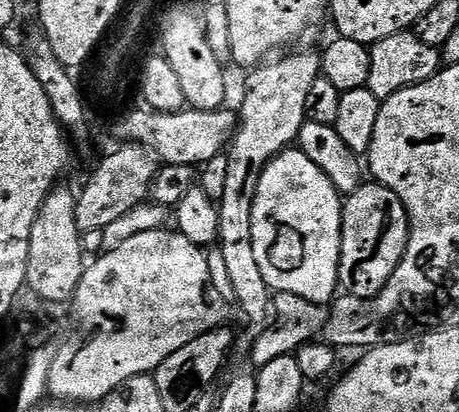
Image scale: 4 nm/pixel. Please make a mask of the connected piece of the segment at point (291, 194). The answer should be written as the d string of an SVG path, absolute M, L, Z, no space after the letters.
M299 150L280 152L267 166L267 170L263 170L263 178L259 178L259 190L255 190L255 206L251 210L251 239L255 242L255 259L259 261L259 271L261 271L263 278L269 283L270 289L274 293L299 294L299 298L307 298L311 302L324 305L328 305L338 295L339 281L337 275L339 274L339 262L341 261L342 207L343 197L340 192L335 190L335 186L331 186L327 174L323 174L323 170L319 170L319 166L315 166L315 162L311 162L311 158L307 158L307 154L303 154Z

